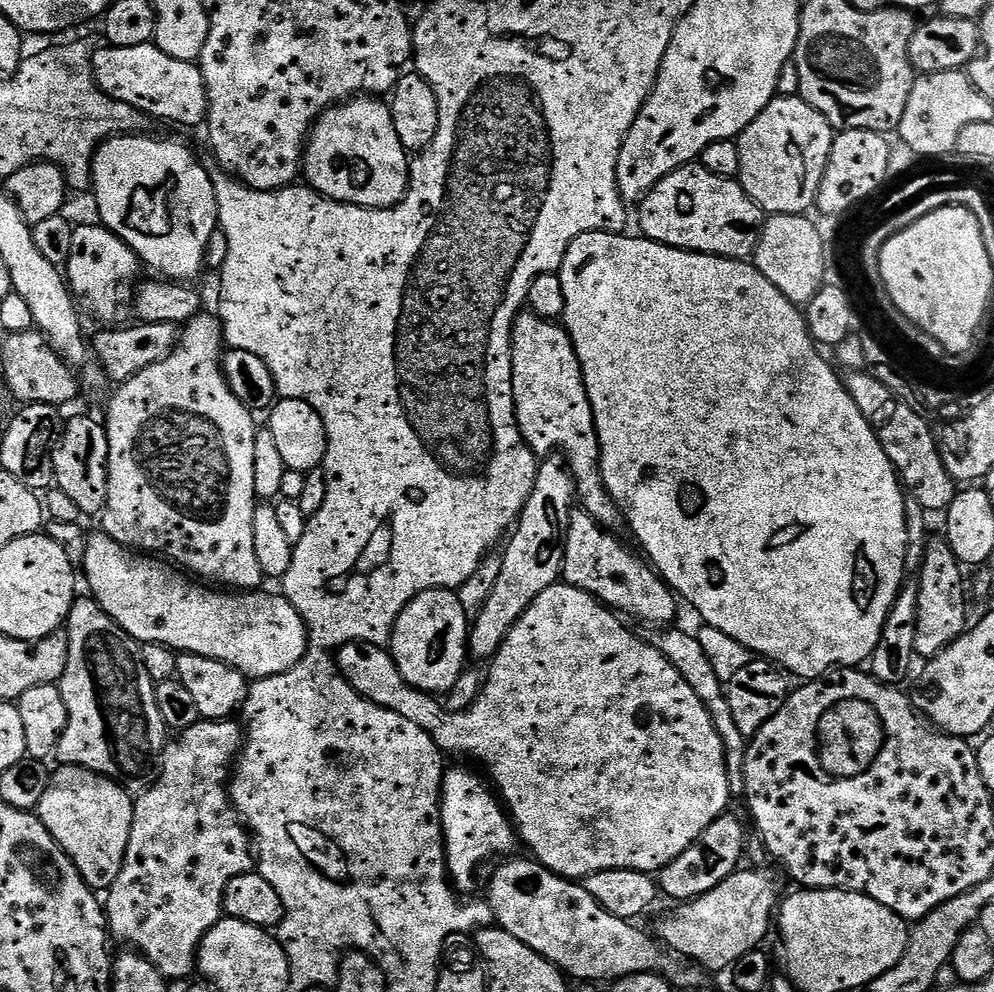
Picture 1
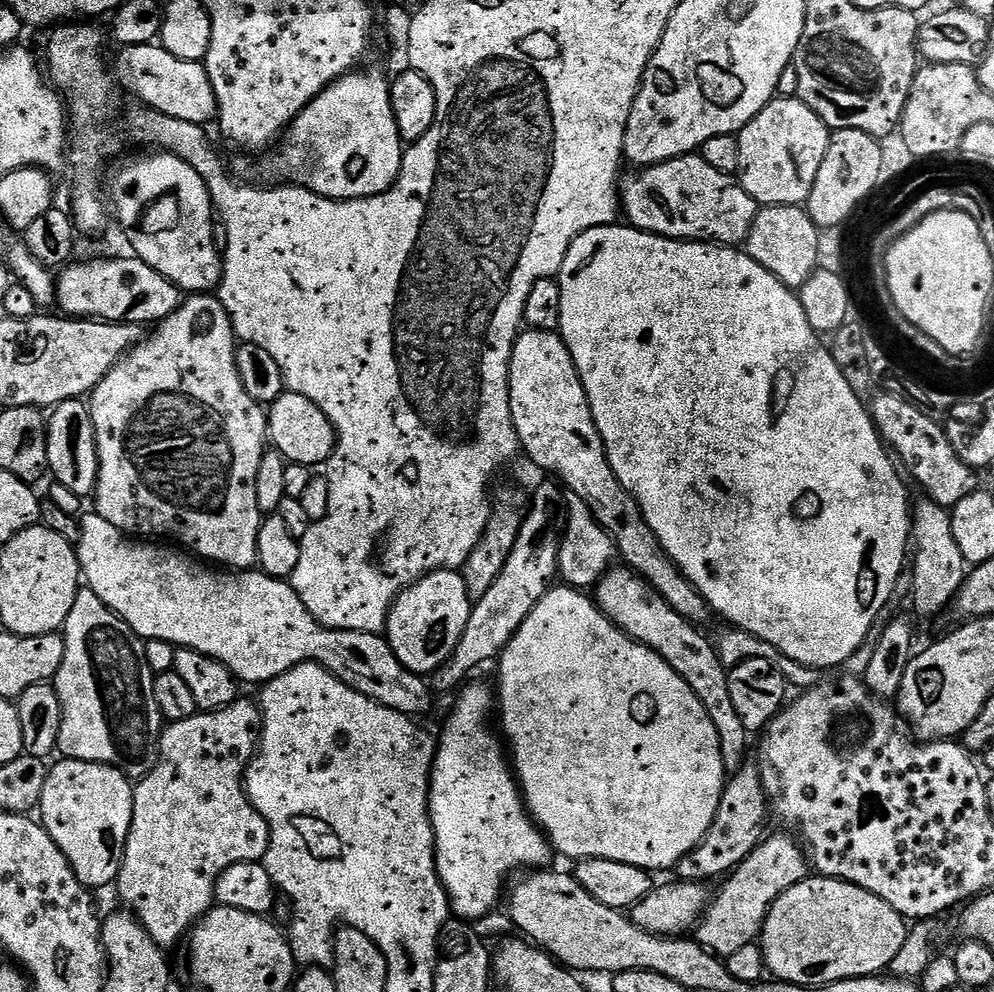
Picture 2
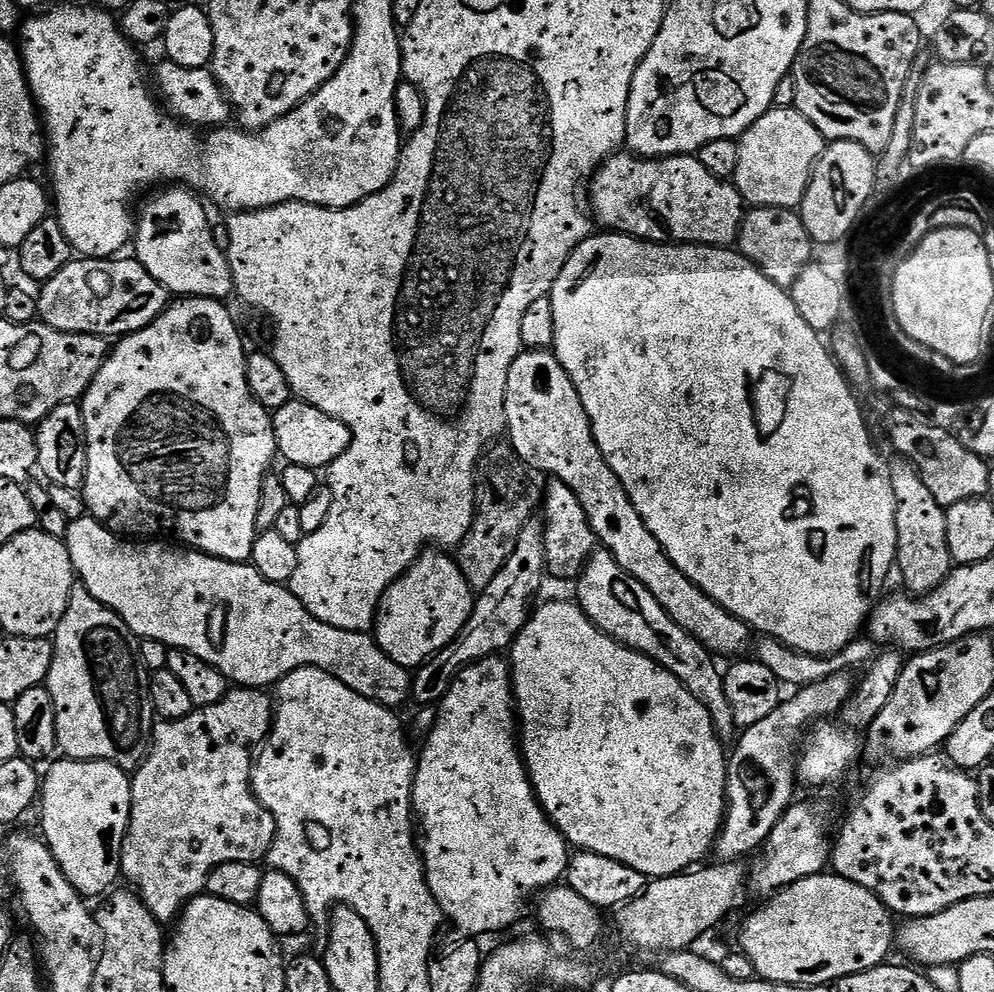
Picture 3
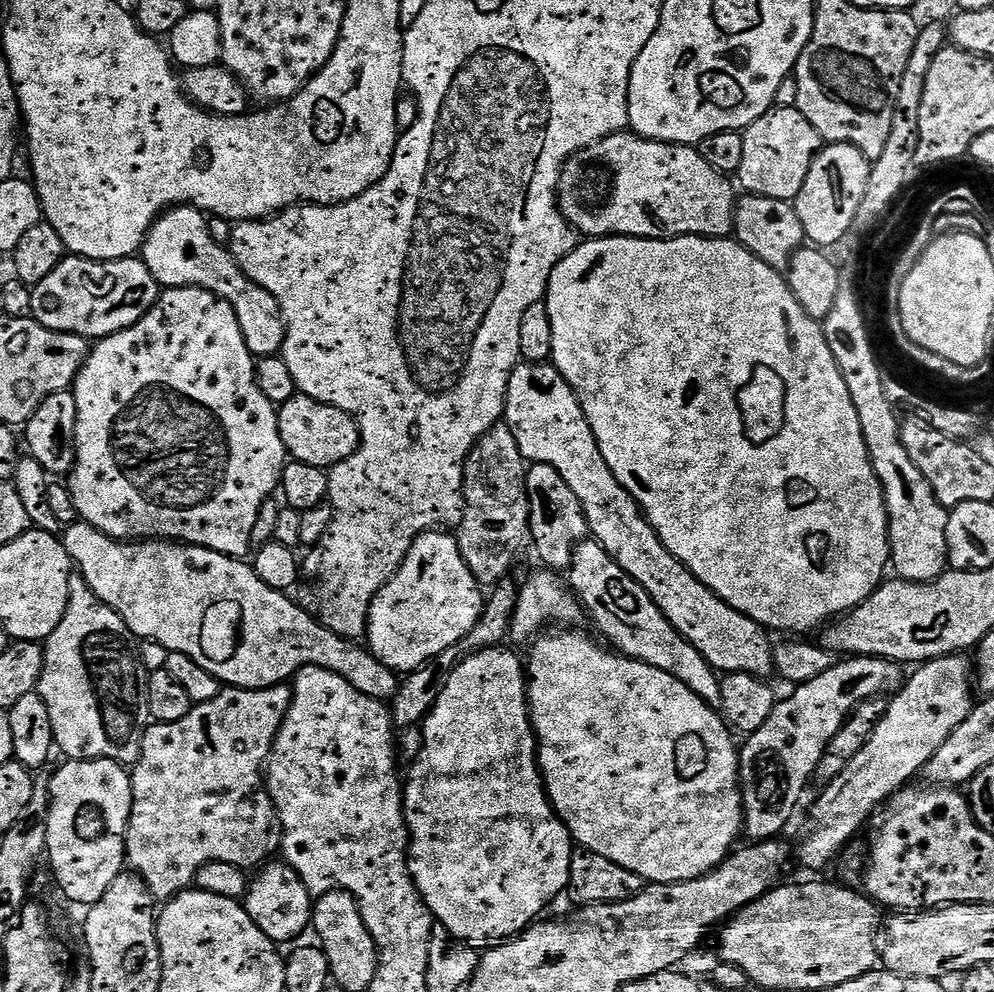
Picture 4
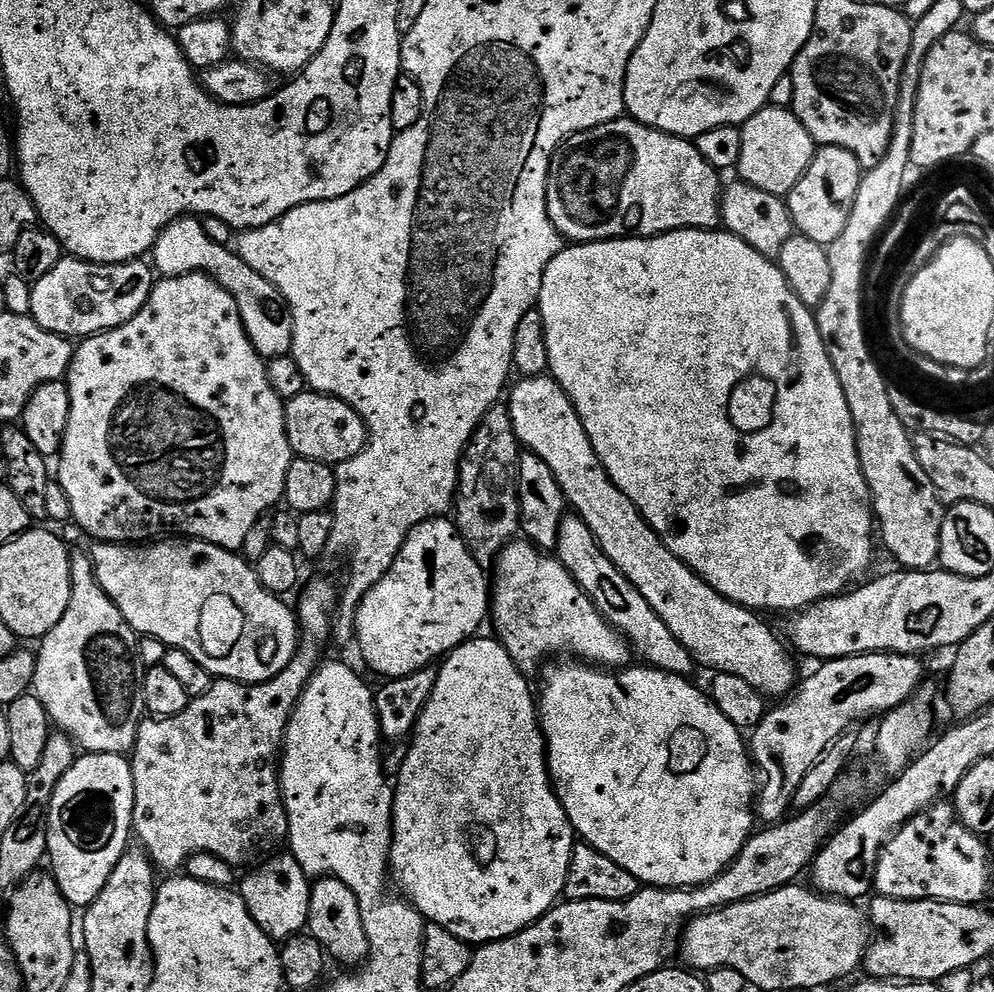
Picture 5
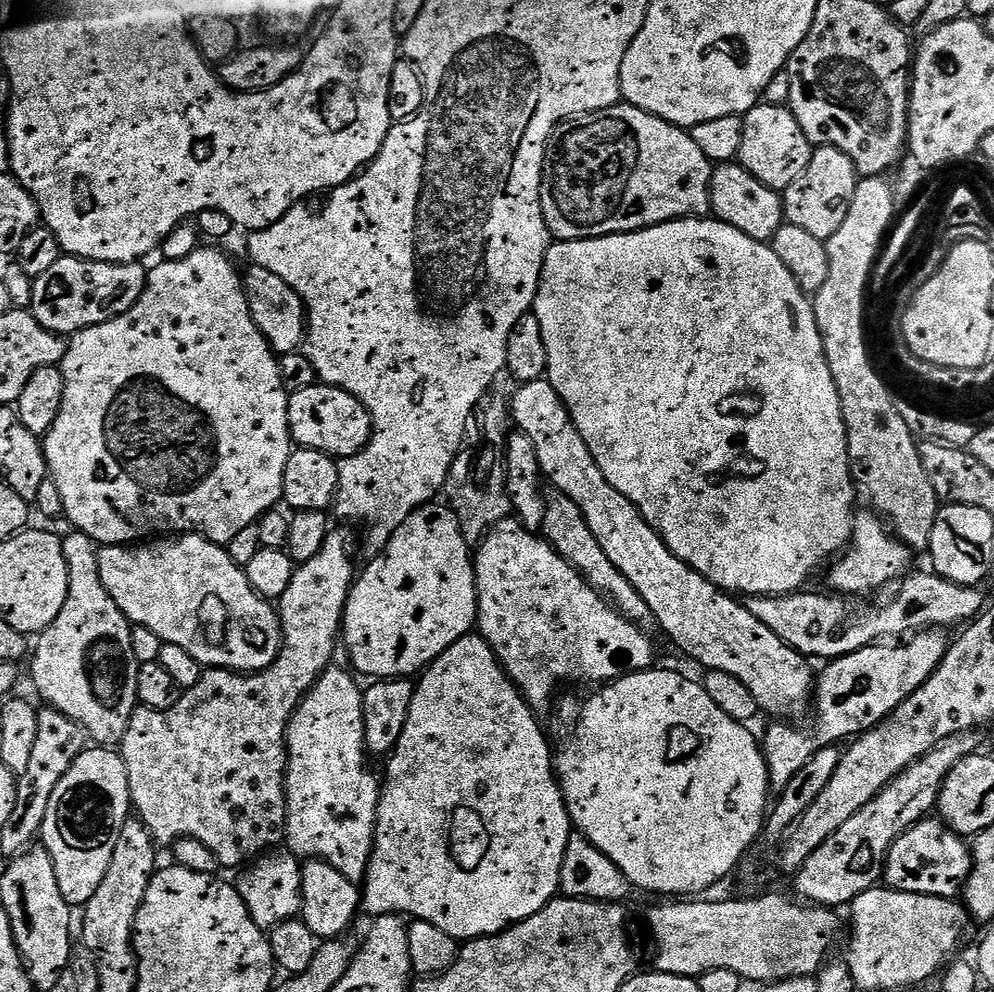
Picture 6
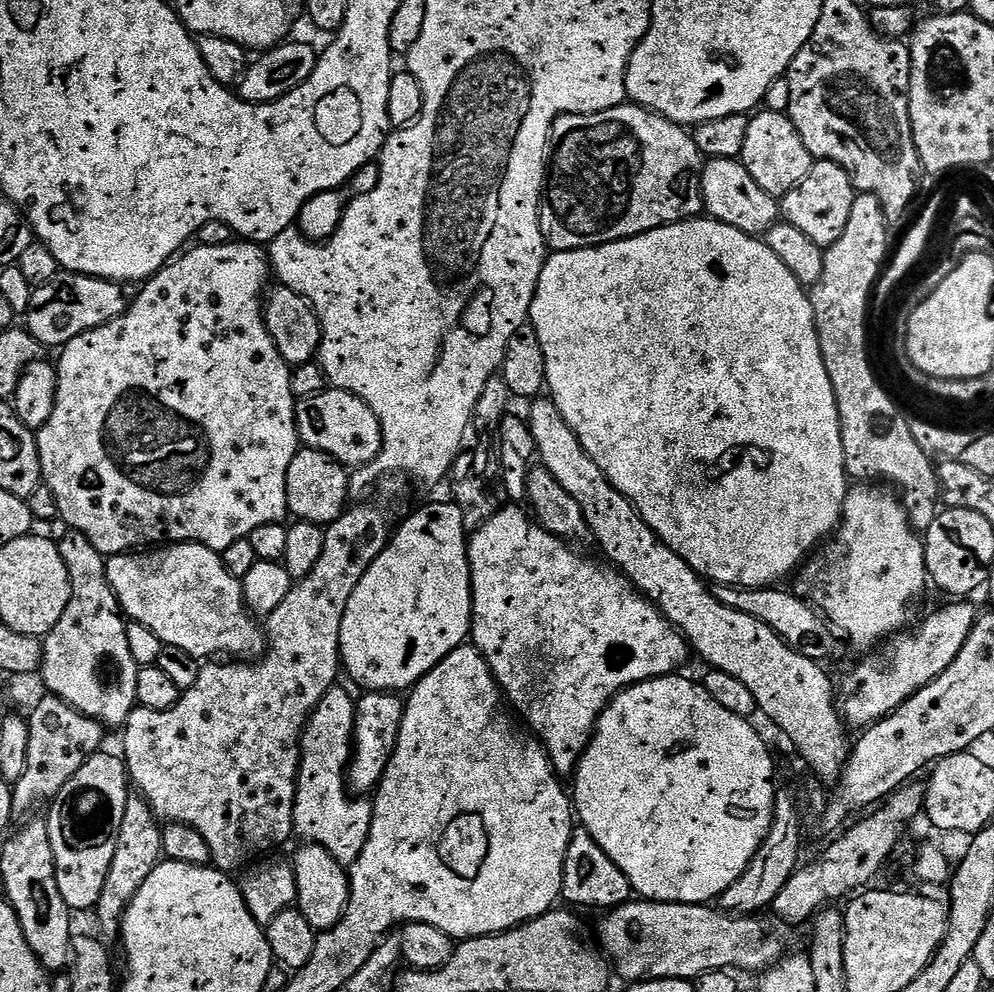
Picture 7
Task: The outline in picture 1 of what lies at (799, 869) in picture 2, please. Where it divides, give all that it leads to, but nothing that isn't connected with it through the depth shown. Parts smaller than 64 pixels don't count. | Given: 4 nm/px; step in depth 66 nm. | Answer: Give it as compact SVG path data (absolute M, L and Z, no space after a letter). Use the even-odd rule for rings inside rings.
M737 870L732 873L731 876L727 876L727 878L722 881L717 888L714 890L710 890L704 896L697 896L695 900L686 900L675 905L676 908L673 912L668 912L664 917L660 920L660 925L654 929L655 935L659 937L663 943L667 944L668 947L673 948L674 950L678 950L682 954L686 954L690 959L695 960L697 964L703 966L709 973L712 972L720 972L723 970L731 969L733 964L738 962L738 958L742 958L742 954L746 954L747 952L755 952L757 949L761 947L760 944L764 940L764 935L768 932L768 927L773 927L774 924L774 913L778 908L778 896L776 900L776 884L772 881L772 876L768 872L744 872L745 870Z

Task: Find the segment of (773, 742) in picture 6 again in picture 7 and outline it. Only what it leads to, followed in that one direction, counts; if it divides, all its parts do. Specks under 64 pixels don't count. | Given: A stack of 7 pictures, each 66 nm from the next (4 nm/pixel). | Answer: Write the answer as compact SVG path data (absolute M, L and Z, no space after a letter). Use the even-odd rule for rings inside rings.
M964 598L948 603L952 604L930 613L913 636L901 635L893 639L881 656L862 661L841 684L839 681L838 707L849 729L863 730L883 720L905 704L915 692L937 680L950 662L962 654L962 646L966 646L966 638L970 638L978 611L974 605L968 604L972 602Z

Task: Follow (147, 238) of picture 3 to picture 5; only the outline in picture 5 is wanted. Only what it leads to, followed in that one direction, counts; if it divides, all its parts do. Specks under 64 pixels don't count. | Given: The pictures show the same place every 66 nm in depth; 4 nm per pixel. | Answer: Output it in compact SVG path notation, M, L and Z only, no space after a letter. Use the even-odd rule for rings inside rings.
M181 218L175 220L156 240L152 249L151 259L156 259L154 268L161 277L184 276L188 272L201 272L211 276L230 293L238 306L238 314L244 323L246 334L254 346L254 350L265 361L279 356L289 355L294 342L294 322L292 311L280 297L280 292L258 270L246 266L246 262L235 251L229 250L223 244L216 244L206 234L203 223L196 218Z

